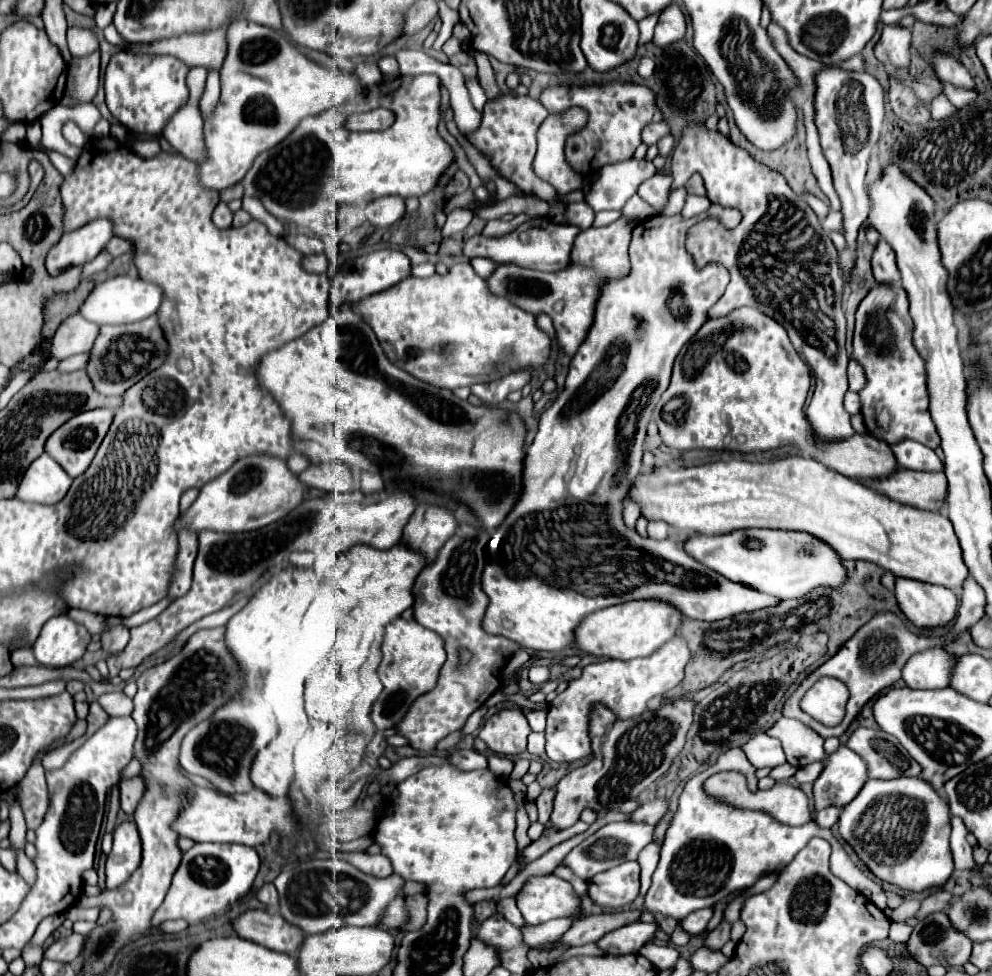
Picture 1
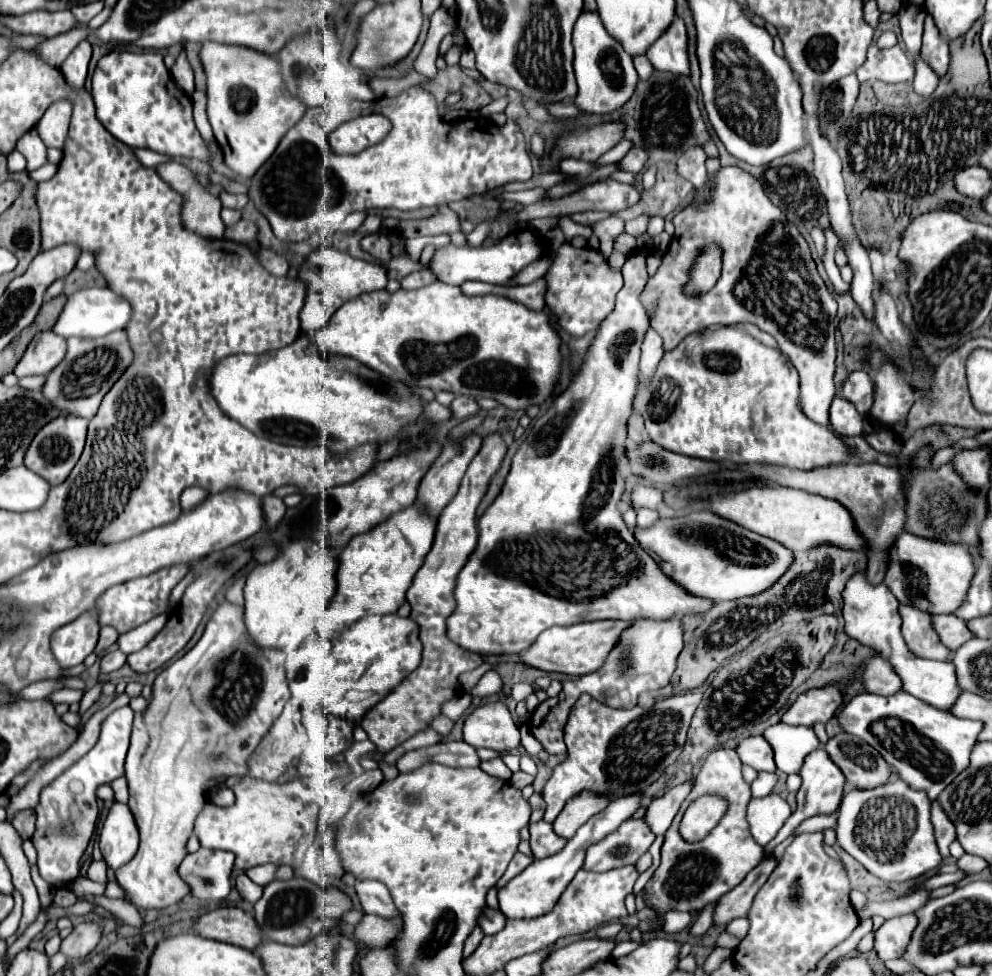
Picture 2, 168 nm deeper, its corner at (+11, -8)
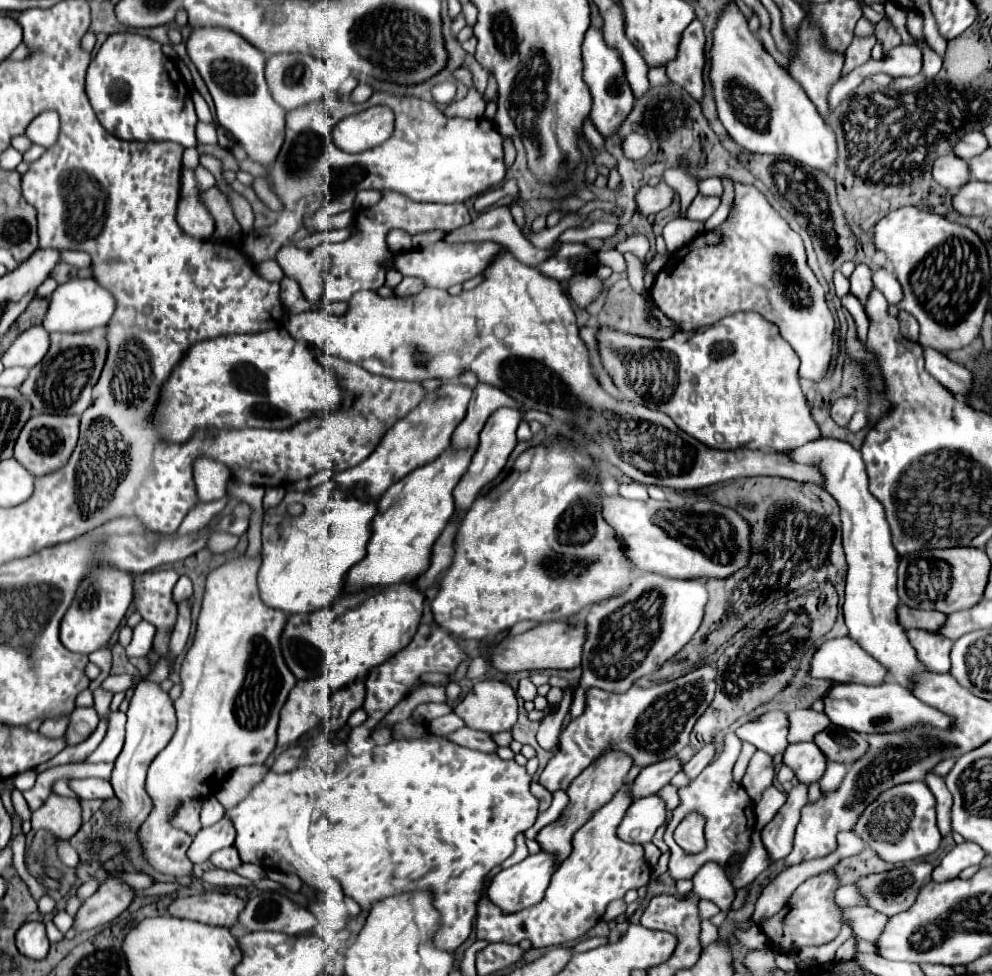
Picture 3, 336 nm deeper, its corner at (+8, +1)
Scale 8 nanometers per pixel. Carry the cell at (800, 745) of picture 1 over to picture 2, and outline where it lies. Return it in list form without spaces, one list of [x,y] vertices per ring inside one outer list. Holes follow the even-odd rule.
[[[778,722],[770,728],[766,728],[764,738],[774,750],[778,770],[782,770],[786,774],[800,772],[804,758],[820,746],[812,728],[788,726],[784,722]]]

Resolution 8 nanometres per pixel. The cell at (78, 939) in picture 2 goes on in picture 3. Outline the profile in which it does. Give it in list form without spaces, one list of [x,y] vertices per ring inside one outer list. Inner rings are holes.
[[[109,873],[109,877],[99,885],[97,893],[91,895],[79,909],[75,917],[77,931],[83,929],[87,931],[113,921],[129,907],[133,897],[135,897],[135,889],[123,883],[113,873]]]

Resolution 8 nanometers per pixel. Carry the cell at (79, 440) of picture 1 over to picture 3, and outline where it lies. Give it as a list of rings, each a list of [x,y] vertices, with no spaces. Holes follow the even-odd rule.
[[[35,415],[31,417],[25,425],[23,431],[19,433],[13,449],[13,457],[33,475],[41,477],[51,471],[57,471],[67,463],[71,457],[71,451],[75,449],[79,437],[79,417],[77,415]]]

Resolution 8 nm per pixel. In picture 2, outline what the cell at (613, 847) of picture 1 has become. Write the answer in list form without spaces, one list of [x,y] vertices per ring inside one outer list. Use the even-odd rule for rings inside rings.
[[[642,818],[626,820],[614,832],[586,850],[582,870],[608,872],[614,868],[636,864],[636,860],[648,852],[654,838],[656,836]]]

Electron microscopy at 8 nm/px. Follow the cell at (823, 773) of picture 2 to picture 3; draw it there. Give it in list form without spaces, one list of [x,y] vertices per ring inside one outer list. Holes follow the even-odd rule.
[[[791,743],[783,753],[783,765],[791,767],[797,781],[813,783],[819,781],[825,771],[825,755],[815,747],[815,743]]]

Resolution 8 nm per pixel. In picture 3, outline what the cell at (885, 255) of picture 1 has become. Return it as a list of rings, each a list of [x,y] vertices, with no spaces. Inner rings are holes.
[[[927,347],[925,349],[925,367],[953,395],[969,397],[973,393],[973,373],[957,363],[951,363],[947,357],[943,357],[941,351]]]

